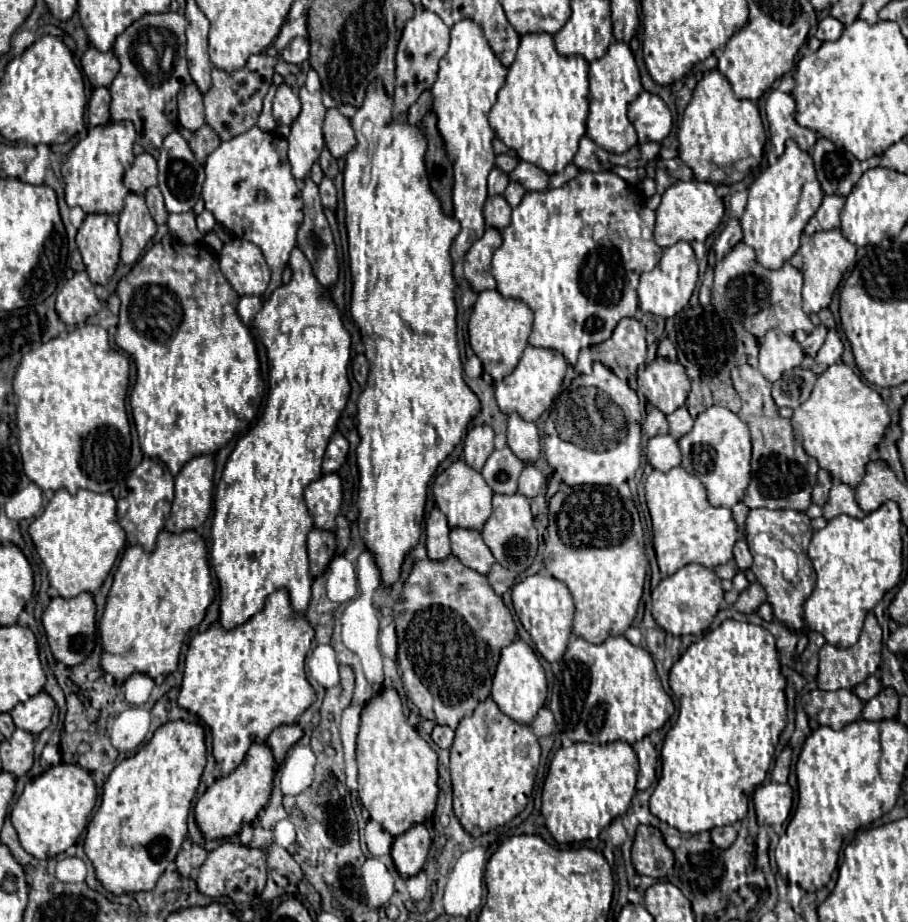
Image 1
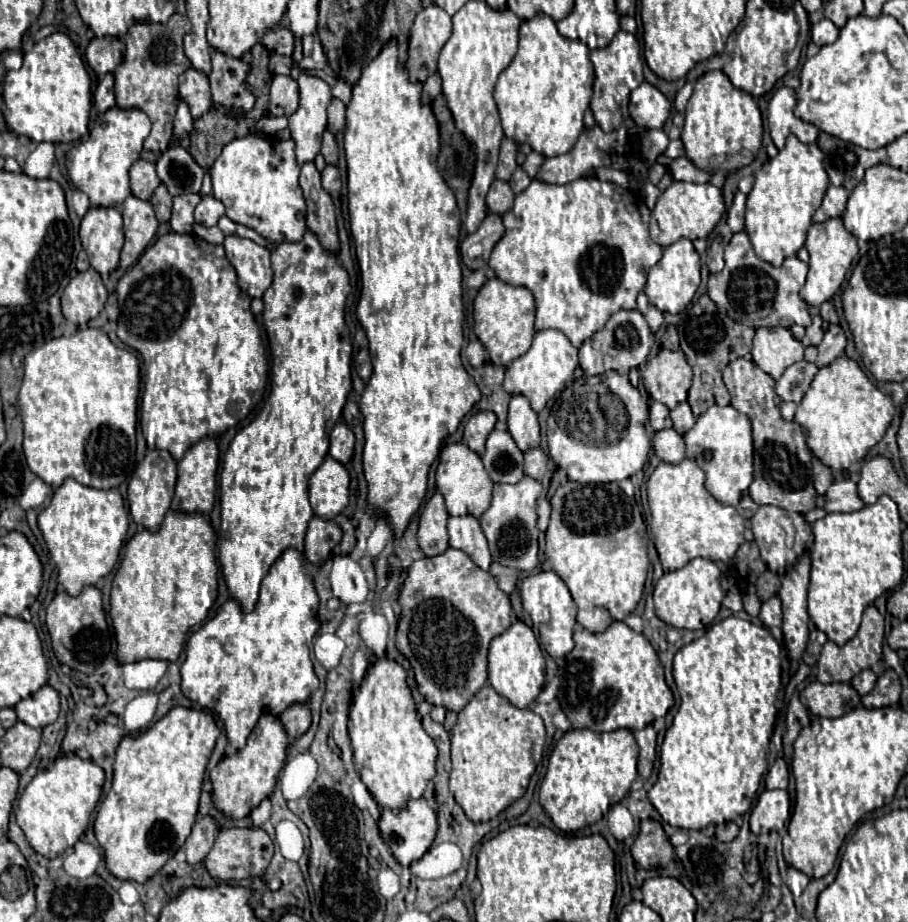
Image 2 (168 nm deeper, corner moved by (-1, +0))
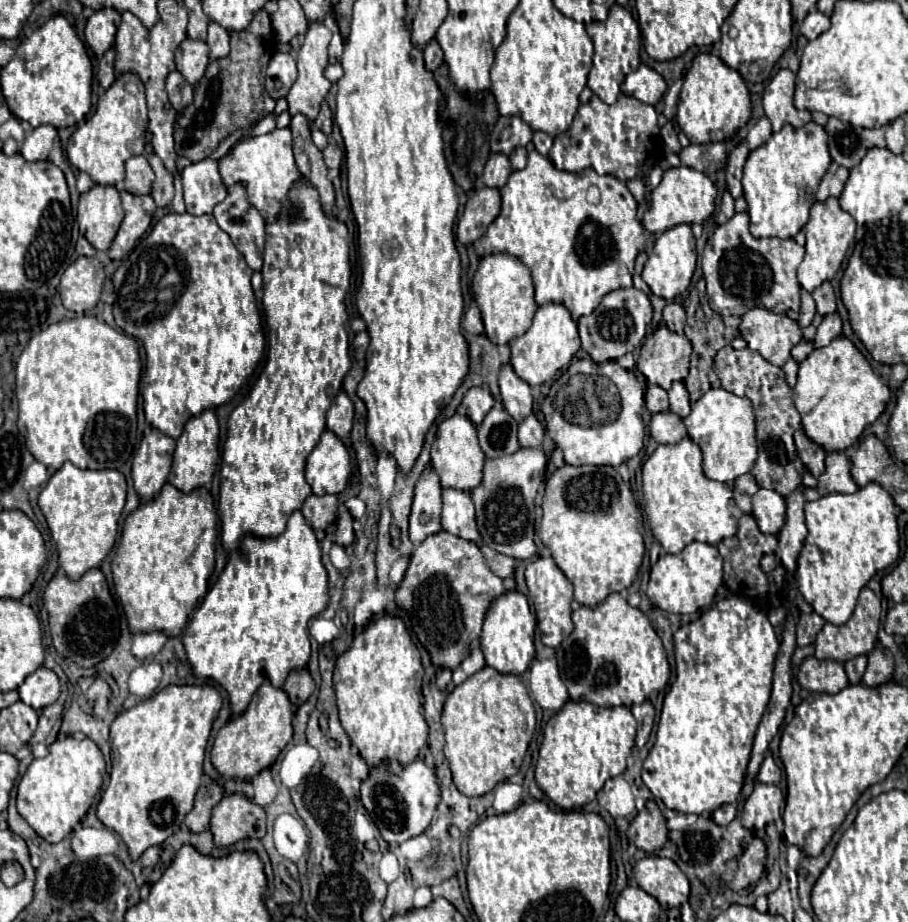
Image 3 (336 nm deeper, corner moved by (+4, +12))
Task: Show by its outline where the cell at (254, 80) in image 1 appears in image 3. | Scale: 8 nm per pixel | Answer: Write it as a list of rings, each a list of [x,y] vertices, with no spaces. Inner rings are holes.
[[[210,21],[208,25],[208,39],[206,39],[208,47],[210,47],[210,57],[218,59],[218,57],[226,57],[230,51],[228,45],[228,31],[224,27],[220,27],[218,23]]]

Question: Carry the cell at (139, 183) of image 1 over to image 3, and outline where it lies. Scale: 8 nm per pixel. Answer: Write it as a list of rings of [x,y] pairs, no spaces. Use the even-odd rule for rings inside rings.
[[[144,155],[132,157],[126,161],[126,179],[124,189],[132,195],[148,195],[152,189],[154,171],[148,165],[148,159]]]

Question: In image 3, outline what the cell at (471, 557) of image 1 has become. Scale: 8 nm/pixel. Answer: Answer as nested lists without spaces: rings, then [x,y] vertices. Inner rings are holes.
[[[442,489],[442,529],[482,545],[478,527],[474,523],[474,503],[468,491]]]

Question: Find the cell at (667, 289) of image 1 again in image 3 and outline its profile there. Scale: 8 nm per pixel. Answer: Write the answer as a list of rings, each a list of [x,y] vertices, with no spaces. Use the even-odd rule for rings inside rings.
[[[690,225],[672,227],[670,231],[660,233],[660,237],[656,241],[654,241],[654,247],[644,265],[642,279],[648,283],[648,287],[654,295],[658,295],[666,301],[674,301],[690,287],[690,279],[696,269],[696,241],[694,241]]]

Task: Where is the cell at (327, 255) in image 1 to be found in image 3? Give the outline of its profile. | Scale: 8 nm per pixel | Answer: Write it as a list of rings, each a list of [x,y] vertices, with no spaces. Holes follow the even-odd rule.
[[[294,115],[290,123],[290,131],[294,137],[294,157],[300,173],[312,181],[314,187],[320,191],[320,201],[324,205],[324,211],[330,213],[334,203],[334,187],[332,181],[328,181],[326,173],[328,167],[324,163],[322,151],[312,143],[310,135],[310,121],[304,115]]]

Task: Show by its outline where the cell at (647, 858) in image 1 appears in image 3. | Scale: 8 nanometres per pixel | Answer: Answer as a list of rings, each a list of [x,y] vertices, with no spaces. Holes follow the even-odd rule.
[[[648,801],[646,807],[630,821],[626,835],[632,843],[636,843],[638,849],[646,853],[662,849],[662,845],[668,839],[668,827],[662,811],[654,801]]]

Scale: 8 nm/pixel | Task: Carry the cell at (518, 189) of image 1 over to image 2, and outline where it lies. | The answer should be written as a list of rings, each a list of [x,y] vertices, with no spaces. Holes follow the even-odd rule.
[[[517,167],[515,173],[513,173],[513,177],[509,179],[509,185],[511,185],[511,189],[513,189],[515,195],[519,195],[529,183],[531,183],[531,179],[529,179],[529,175],[521,167]]]

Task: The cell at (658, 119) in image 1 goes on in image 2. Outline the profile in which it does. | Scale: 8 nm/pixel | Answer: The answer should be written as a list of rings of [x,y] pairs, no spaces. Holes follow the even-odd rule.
[[[641,83],[635,91],[631,91],[629,113],[635,125],[643,129],[663,129],[671,113],[671,103],[659,89],[649,83]]]

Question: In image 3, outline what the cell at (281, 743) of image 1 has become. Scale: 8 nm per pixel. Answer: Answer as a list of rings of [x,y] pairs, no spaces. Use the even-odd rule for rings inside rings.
[[[294,669],[288,673],[286,677],[286,683],[284,683],[284,691],[288,693],[290,701],[300,707],[308,697],[310,693],[314,691],[314,679],[310,677],[308,669]]]

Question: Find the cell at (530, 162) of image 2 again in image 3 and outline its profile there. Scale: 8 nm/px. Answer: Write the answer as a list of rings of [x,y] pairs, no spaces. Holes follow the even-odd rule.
[[[536,131],[532,143],[534,143],[534,147],[536,147],[536,151],[538,151],[540,155],[548,155],[548,151],[552,149],[554,139],[552,139],[548,133],[544,133],[544,131]]]

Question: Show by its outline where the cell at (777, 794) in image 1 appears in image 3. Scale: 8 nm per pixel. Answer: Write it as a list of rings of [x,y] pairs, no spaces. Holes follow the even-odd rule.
[[[756,783],[752,795],[744,803],[742,811],[742,825],[750,831],[760,831],[768,823],[780,819],[780,805],[782,805],[782,791],[776,785]]]

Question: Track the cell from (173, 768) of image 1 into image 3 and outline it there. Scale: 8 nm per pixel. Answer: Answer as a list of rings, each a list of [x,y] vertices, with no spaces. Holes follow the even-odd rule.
[[[168,685],[114,719],[110,727],[112,773],[96,813],[108,829],[114,829],[124,839],[132,859],[138,859],[148,847],[162,843],[184,823],[202,783],[204,749],[220,707],[222,695],[214,685]]]

